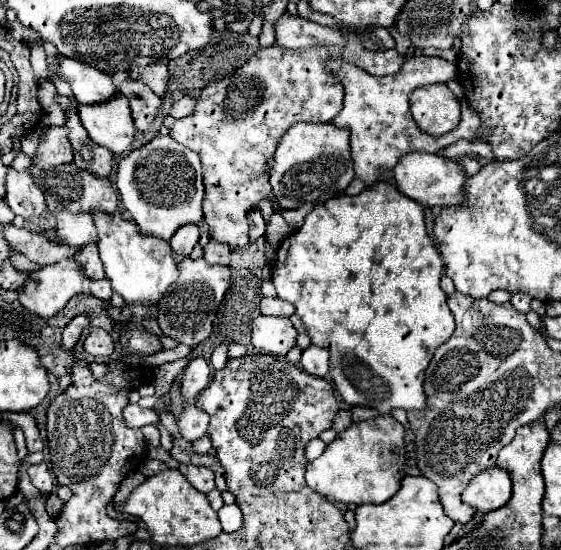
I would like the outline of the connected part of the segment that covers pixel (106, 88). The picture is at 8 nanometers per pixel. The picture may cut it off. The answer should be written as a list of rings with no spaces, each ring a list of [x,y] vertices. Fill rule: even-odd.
[[[59,55],[55,61],[57,61],[57,69],[49,69],[47,79],[67,81],[71,85],[73,95],[77,97],[77,103],[91,105],[95,101],[107,101],[111,93],[117,93],[117,87],[113,85],[111,75],[87,63],[81,63],[81,61],[63,57],[63,55]]]

